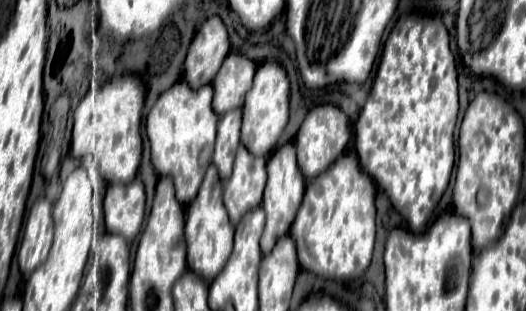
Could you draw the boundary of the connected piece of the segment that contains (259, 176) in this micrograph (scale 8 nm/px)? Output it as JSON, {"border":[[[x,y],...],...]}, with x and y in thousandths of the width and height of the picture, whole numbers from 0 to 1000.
{"border":[[[466,466],[451,473],[439,569],[424,601],[424,659],[443,723],[451,723],[451,711],[473,672],[496,653],[508,576],[504,524],[508,524],[504,505],[485,505],[466,479]]]}

